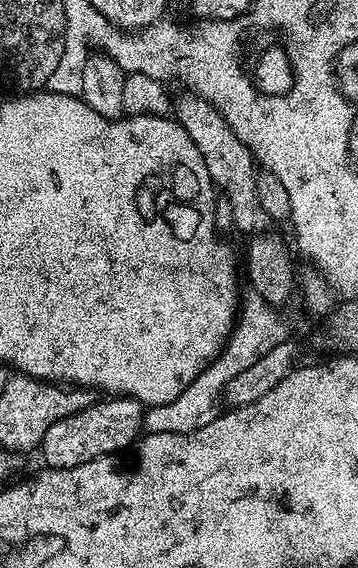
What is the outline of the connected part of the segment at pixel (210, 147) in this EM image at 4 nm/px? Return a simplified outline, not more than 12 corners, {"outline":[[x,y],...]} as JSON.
{"outline":[[187,91],[173,117],[201,151],[234,228],[266,234],[257,162],[205,98]]}

